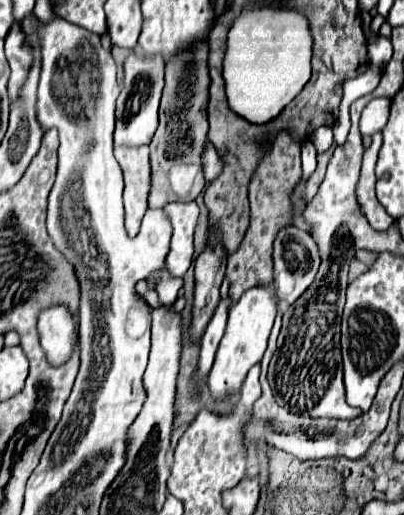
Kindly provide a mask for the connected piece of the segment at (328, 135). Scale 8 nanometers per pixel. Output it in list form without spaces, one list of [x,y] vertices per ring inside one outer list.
[[[328,126],[316,128],[310,136],[310,142],[316,146],[318,152],[326,152],[332,146],[332,130]]]

